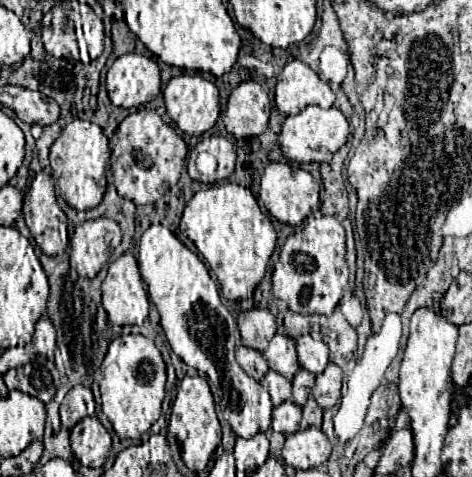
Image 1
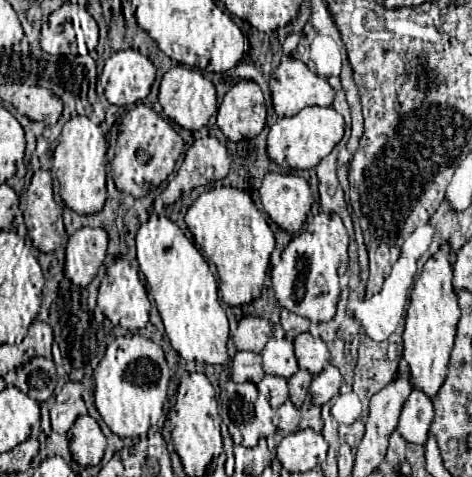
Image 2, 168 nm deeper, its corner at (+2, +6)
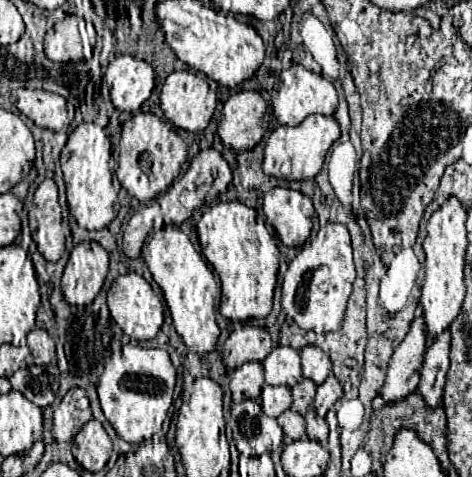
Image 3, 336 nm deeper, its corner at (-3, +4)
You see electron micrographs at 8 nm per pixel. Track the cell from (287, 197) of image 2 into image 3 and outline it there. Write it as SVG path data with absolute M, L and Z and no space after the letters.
M276 186L264 194L264 214L274 226L282 244L302 246L312 230L312 200L292 188Z

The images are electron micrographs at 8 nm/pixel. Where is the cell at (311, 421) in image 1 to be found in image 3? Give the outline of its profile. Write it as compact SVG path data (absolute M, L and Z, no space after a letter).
M308 408L304 418L306 418L306 424L308 424L308 438L326 444L326 440L328 440L328 424L326 424L326 420L320 418L314 408Z

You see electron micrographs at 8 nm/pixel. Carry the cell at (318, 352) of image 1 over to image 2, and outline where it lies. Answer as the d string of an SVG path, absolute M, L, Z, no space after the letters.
M307 332L295 338L295 358L299 368L309 370L311 374L319 374L329 362L329 350L321 338L313 338Z

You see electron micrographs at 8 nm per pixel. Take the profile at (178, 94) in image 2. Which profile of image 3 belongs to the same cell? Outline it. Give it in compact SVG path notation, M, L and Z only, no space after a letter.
M172 72L164 86L162 86L162 94L160 94L160 108L164 112L164 116L176 126L176 128L184 128L188 132L202 132L216 108L216 92L208 86L206 78L198 72Z

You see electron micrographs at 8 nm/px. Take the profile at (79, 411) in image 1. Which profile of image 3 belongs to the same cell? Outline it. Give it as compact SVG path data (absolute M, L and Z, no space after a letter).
M72 388L62 398L60 406L54 410L54 426L52 436L58 442L68 442L74 434L93 418L86 390Z

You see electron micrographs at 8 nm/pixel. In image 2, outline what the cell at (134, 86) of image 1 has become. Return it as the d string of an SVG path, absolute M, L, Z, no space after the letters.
M119 50L107 62L99 76L105 96L115 106L143 100L155 80L155 66L137 50Z

